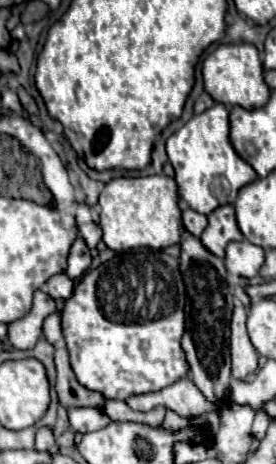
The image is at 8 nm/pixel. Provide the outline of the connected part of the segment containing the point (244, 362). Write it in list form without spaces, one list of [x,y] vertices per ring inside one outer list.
[[[237,301],[233,309],[233,319],[230,320],[229,349],[231,358],[231,375],[235,379],[247,379],[257,371],[257,349],[249,341],[245,329],[245,307]]]

